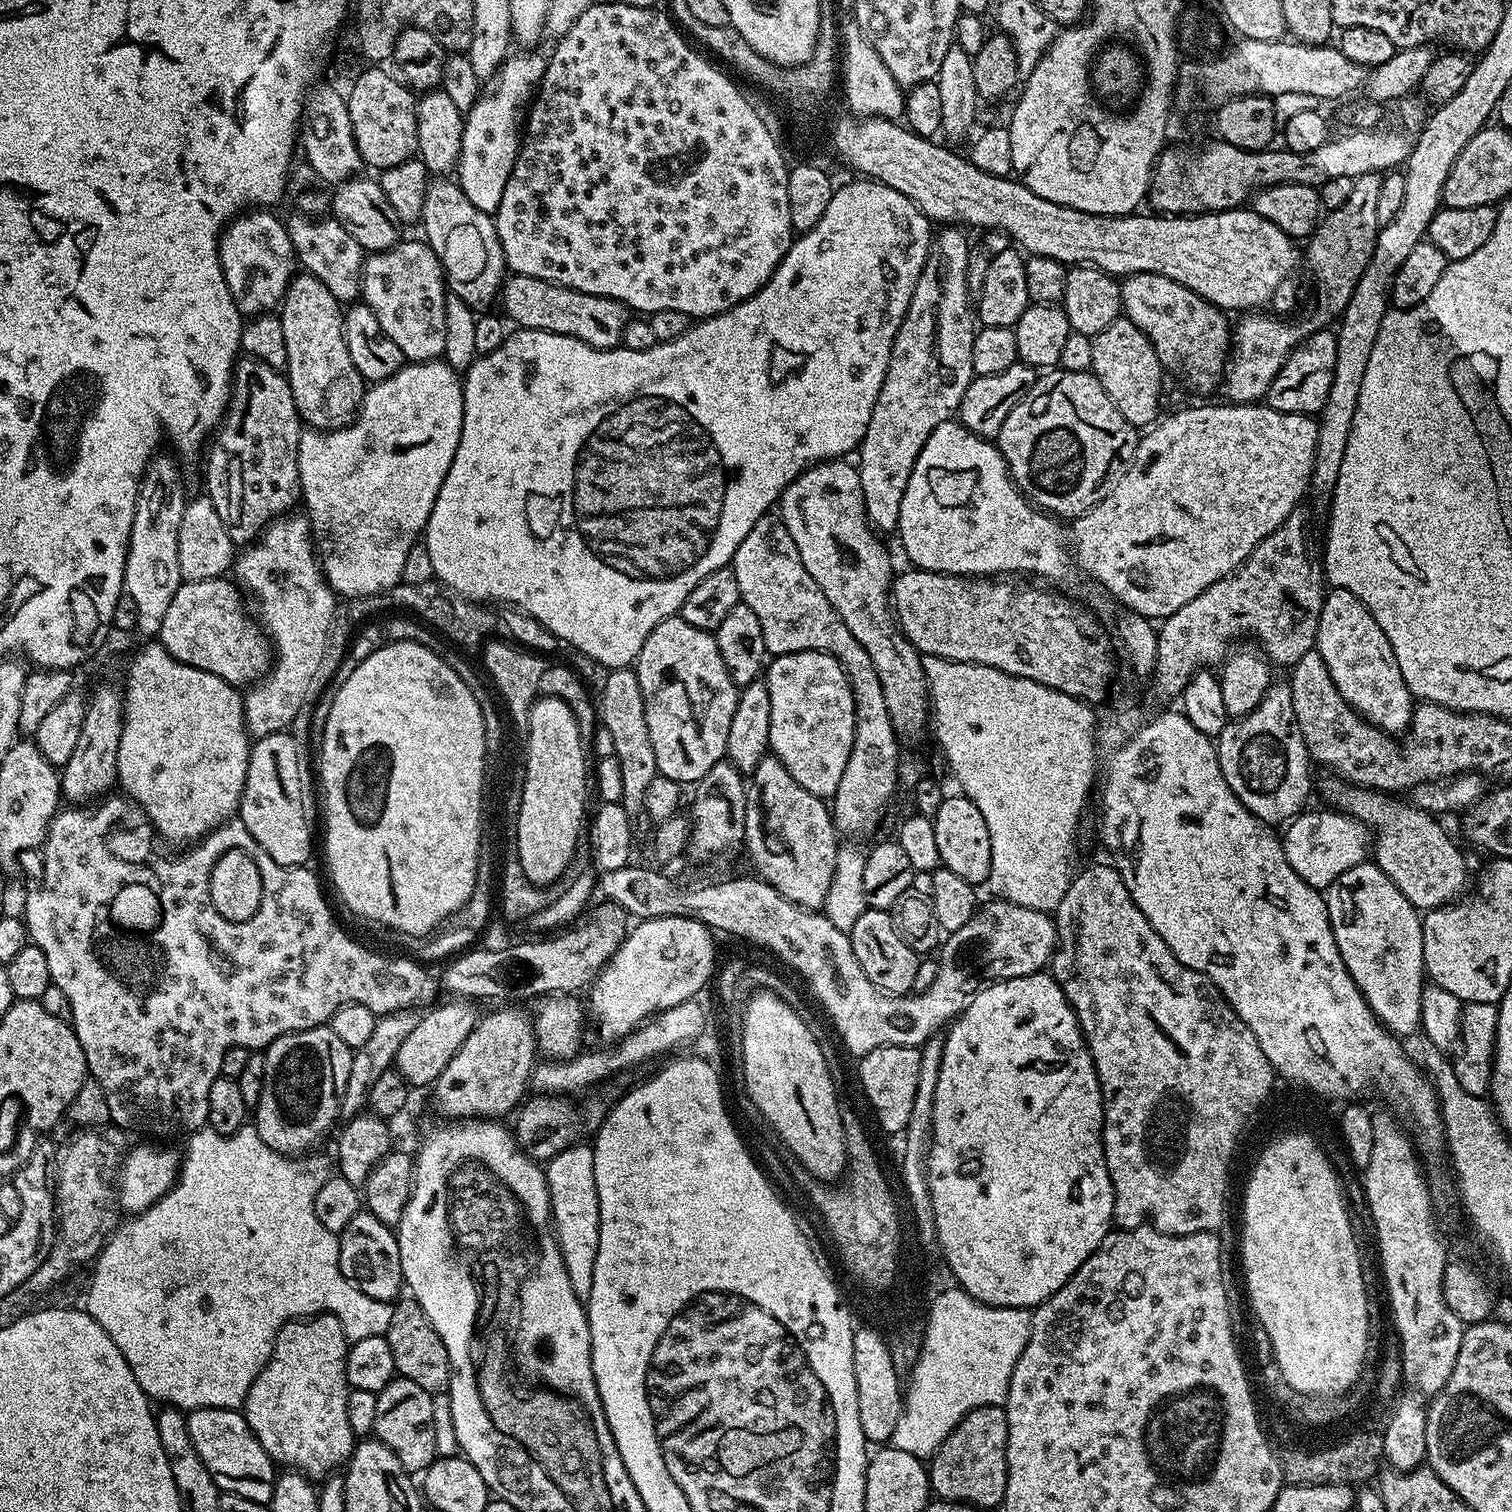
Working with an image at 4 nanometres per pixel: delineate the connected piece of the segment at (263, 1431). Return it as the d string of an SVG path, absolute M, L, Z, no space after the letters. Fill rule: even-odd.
M321 1314L311 1318L289 1320L276 1335L276 1345L266 1366L254 1378L242 1409L248 1425L258 1438L262 1450L277 1465L288 1470L304 1473L313 1481L320 1482L333 1475L339 1466L347 1465L358 1437L350 1430L346 1415L346 1398L350 1391L346 1378L346 1358L350 1342L344 1336L342 1322L338 1318Z

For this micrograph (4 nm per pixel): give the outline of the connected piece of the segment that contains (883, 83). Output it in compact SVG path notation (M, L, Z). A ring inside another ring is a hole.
M855 22L842 28L842 84L843 80L844 96L857 117L881 116L884 120L899 121L904 116L905 93Z

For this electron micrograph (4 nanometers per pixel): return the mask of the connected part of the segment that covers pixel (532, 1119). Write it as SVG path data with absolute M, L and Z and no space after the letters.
M536 1094L525 1099L521 1103L514 1119L514 1135L517 1144L525 1149L529 1156L537 1162L547 1162L553 1156L557 1156L562 1150L566 1150L570 1145L577 1143L578 1138L584 1132L584 1128L589 1134L595 1133L603 1124L606 1115L606 1104L600 1100L588 1100L580 1109L572 1106L568 1098L554 1094Z

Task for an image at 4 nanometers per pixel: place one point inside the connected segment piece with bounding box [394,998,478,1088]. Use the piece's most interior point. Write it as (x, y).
(440, 1033)

